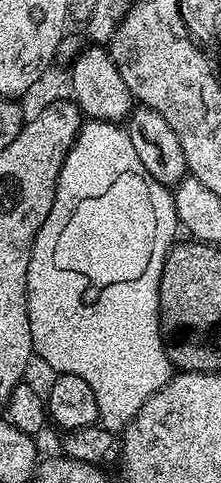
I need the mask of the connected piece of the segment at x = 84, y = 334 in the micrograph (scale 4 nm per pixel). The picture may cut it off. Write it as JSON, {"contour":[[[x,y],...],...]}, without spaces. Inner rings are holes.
{"contour":[[[110,122],[81,127],[78,138],[60,171],[54,206],[46,222],[42,222],[42,230],[38,230],[34,250],[30,254],[28,267],[30,334],[35,355],[39,359],[41,356],[53,368],[53,373],[78,374],[78,378],[83,378],[90,385],[90,390],[94,390],[94,398],[98,402],[99,423],[109,432],[119,433],[127,428],[129,422],[142,410],[145,402],[154,393],[163,390],[166,382],[174,375],[170,358],[164,352],[164,339],[160,336],[160,279],[164,259],[167,258],[169,250],[177,239],[176,230],[178,231],[178,221],[173,193],[165,185],[150,178],[150,173],[146,171],[146,166],[142,166],[138,153],[134,151],[134,145],[130,143],[127,127]]]}

